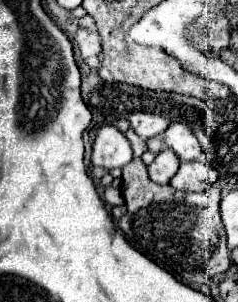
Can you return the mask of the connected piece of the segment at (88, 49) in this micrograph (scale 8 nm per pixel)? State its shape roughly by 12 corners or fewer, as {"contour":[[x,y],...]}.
{"contour":[[79,29],[75,35],[83,59],[101,53],[99,33]]}

